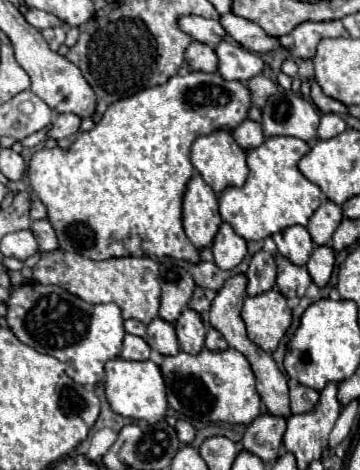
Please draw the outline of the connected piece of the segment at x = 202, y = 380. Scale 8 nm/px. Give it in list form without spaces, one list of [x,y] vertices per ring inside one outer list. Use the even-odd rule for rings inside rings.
[[[203,349],[199,355],[179,351],[179,355],[175,357],[163,357],[161,373],[167,385],[169,407],[185,415],[187,419],[205,423],[249,425],[263,413],[251,365],[247,357],[235,349],[225,349],[219,353]]]

